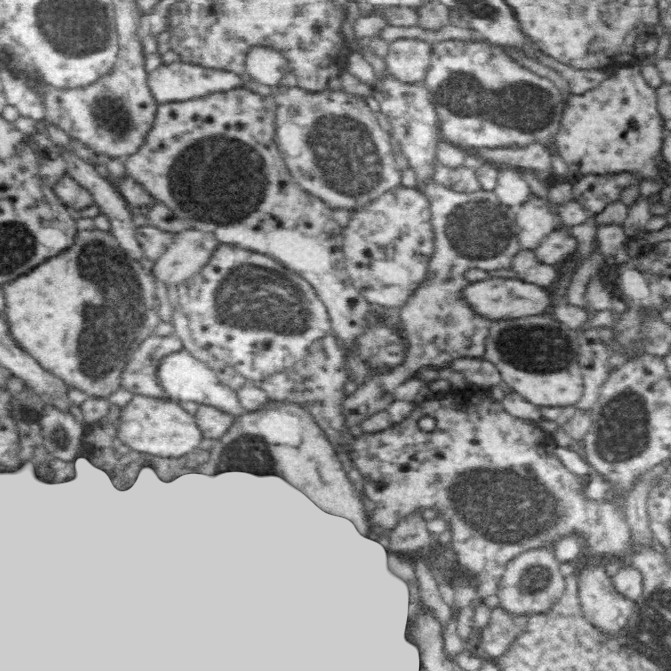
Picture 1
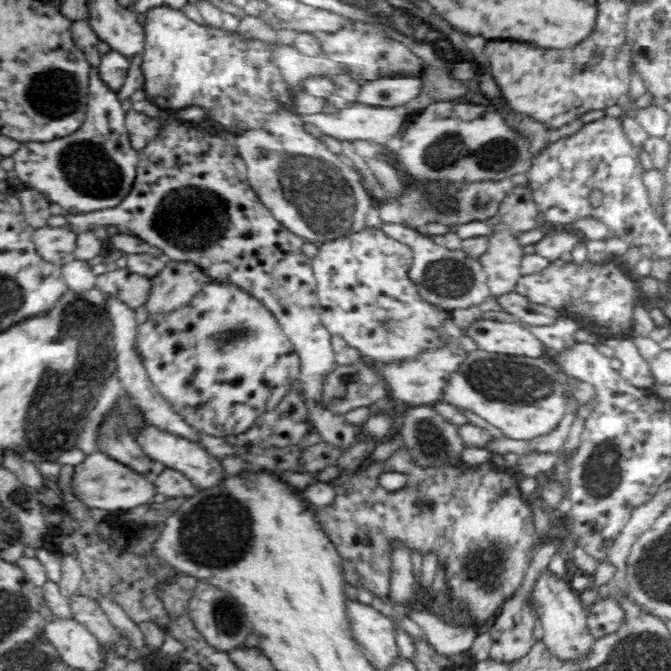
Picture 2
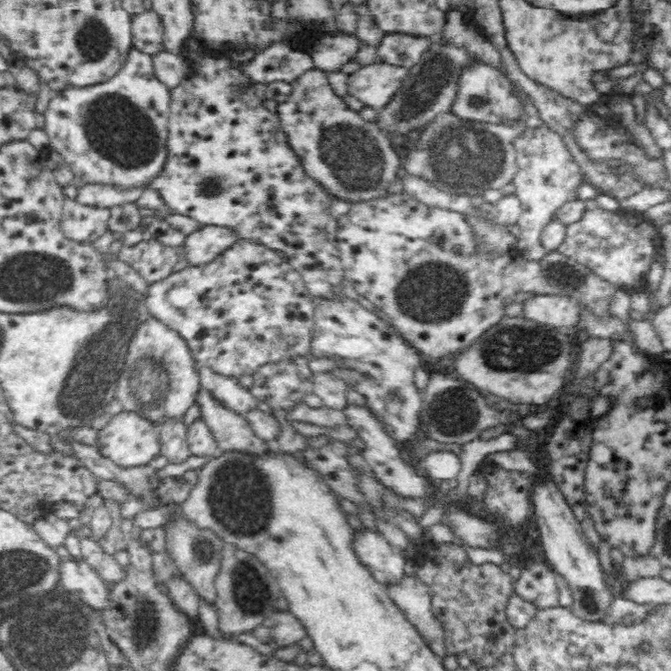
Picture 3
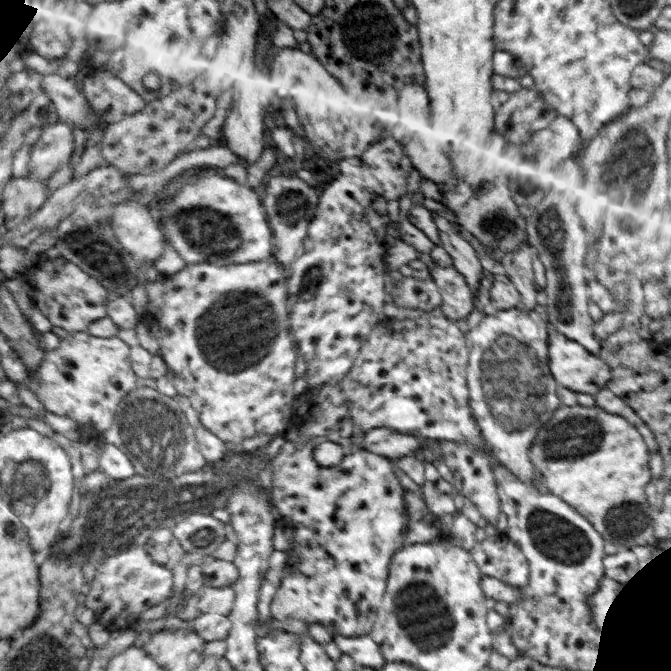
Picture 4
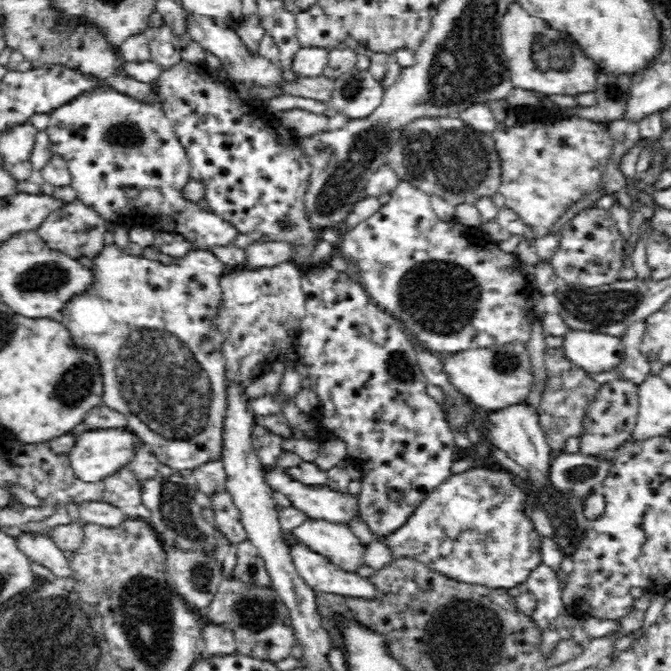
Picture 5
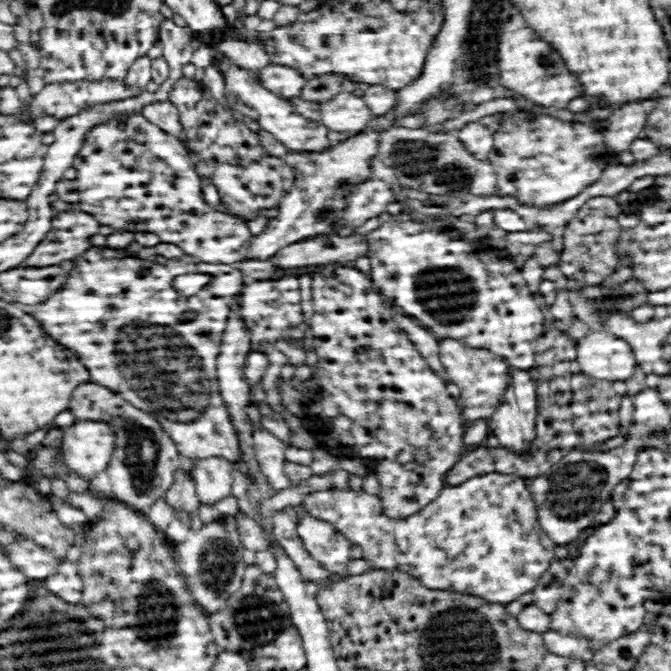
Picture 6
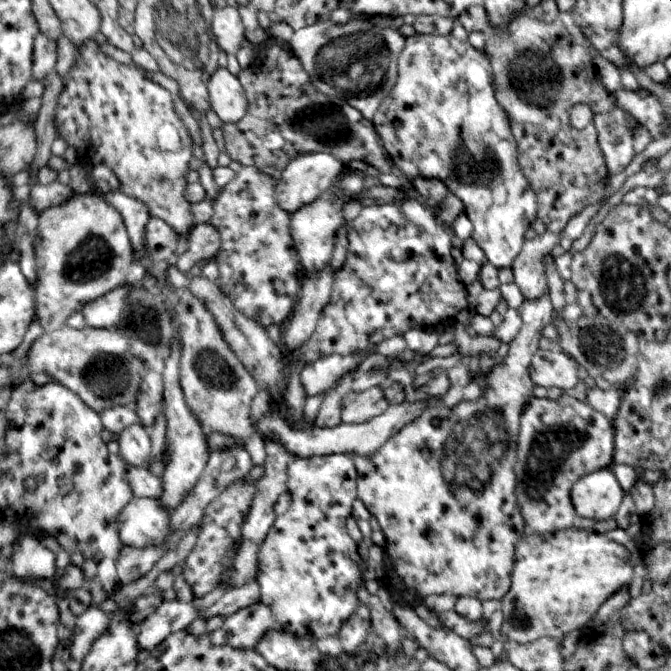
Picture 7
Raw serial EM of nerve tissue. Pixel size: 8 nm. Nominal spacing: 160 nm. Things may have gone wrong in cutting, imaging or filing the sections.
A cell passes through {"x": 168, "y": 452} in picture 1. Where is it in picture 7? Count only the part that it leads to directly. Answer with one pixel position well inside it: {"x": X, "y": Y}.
{"x": 597, "y": 495}

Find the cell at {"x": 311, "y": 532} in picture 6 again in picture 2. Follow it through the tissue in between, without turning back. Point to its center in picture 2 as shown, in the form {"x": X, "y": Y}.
{"x": 375, "y": 635}

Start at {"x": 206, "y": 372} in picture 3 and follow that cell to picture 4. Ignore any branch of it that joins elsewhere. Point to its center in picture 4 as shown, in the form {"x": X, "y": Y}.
{"x": 457, "y": 302}

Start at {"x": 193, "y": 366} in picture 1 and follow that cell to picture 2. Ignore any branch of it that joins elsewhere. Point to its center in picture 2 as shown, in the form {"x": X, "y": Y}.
{"x": 178, "y": 452}

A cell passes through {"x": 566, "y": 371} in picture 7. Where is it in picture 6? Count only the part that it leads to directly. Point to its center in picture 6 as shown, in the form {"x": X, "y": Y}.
{"x": 212, "y": 479}

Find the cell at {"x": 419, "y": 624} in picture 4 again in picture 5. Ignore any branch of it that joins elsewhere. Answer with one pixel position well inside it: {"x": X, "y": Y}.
{"x": 125, "y": 162}

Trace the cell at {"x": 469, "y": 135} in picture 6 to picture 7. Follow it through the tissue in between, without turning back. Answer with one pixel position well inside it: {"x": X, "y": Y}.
{"x": 104, "y": 312}

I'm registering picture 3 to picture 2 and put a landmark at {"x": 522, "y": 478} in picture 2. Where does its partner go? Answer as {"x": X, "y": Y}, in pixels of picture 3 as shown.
{"x": 535, "y": 436}

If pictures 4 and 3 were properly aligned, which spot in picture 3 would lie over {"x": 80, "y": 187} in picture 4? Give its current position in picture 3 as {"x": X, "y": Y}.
{"x": 632, "y": 330}

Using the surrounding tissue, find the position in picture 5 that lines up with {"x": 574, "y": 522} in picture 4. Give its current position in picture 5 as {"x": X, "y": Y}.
{"x": 32, "y": 297}

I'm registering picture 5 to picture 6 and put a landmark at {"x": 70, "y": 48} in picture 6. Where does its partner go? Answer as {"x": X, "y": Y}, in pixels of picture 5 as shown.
{"x": 54, "y": 37}

